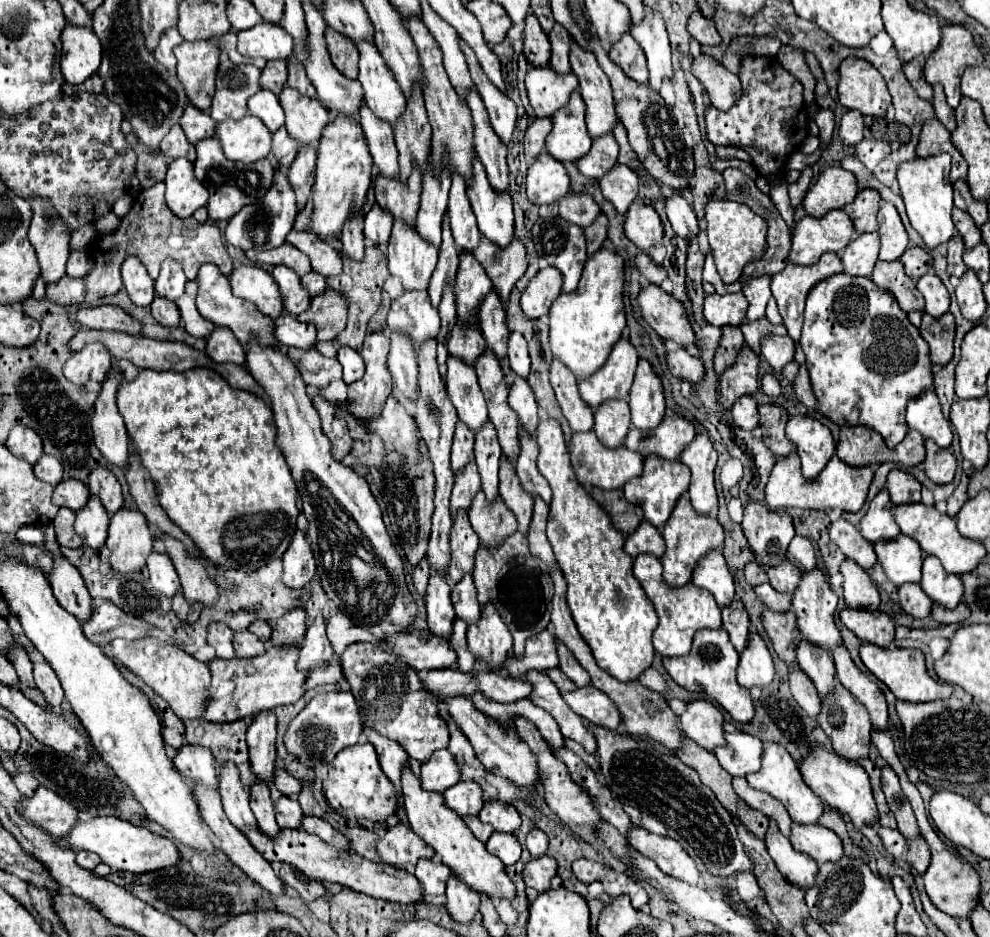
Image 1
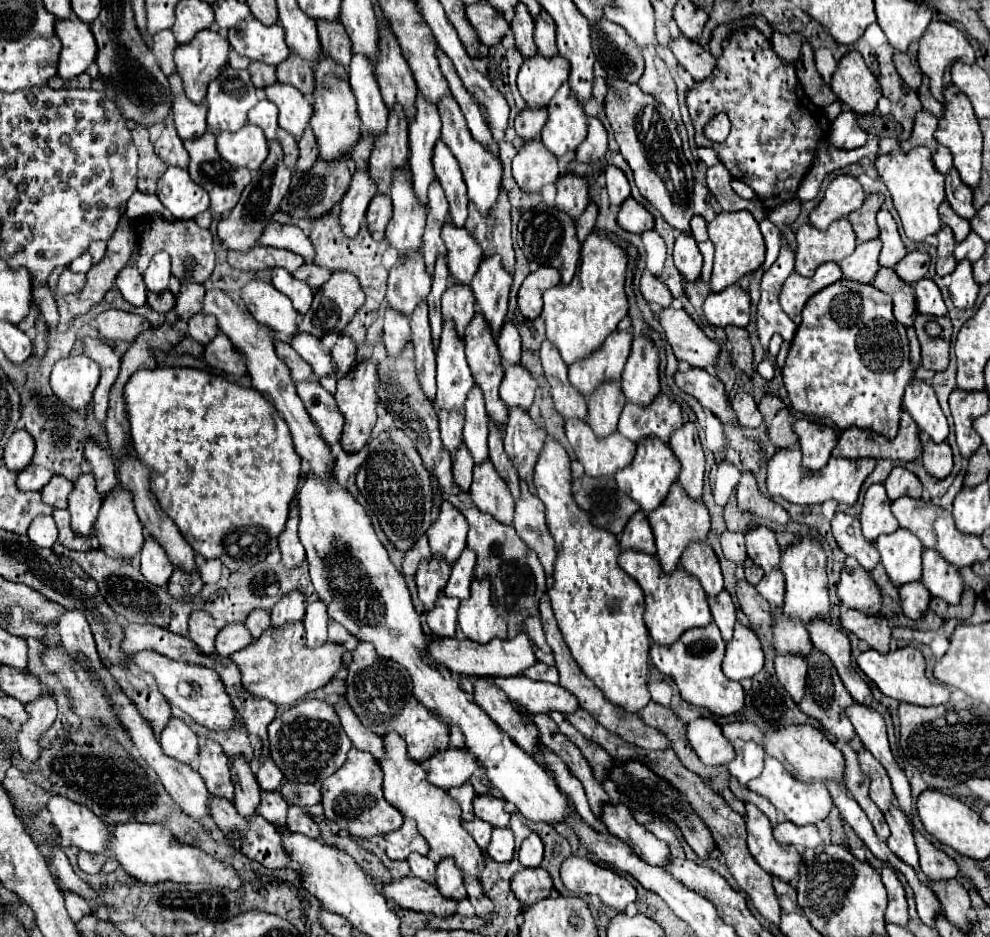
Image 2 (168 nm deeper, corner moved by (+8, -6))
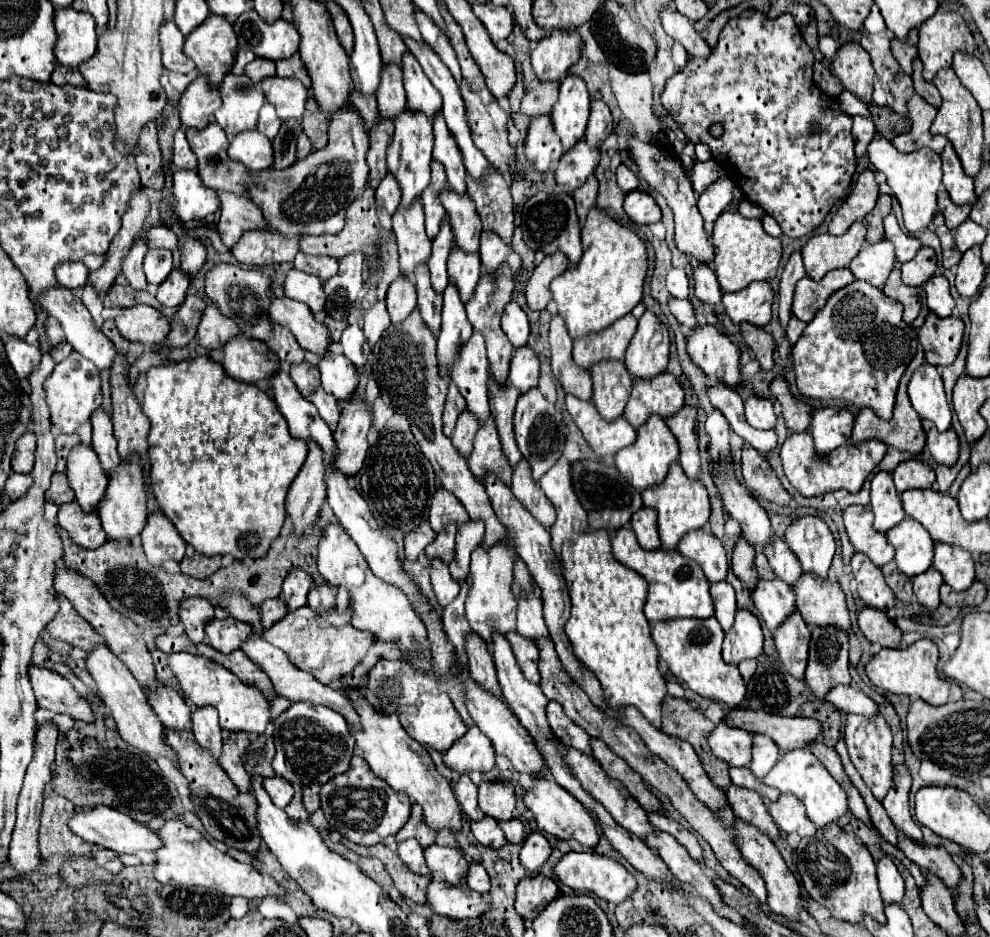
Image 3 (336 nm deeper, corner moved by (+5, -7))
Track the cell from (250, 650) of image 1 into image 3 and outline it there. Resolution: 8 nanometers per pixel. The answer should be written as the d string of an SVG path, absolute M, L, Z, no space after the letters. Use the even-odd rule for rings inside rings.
M235 617L227 619L213 619L205 627L205 643L213 645L221 653L231 653L235 649L241 649L243 641L249 637L251 625L243 623Z

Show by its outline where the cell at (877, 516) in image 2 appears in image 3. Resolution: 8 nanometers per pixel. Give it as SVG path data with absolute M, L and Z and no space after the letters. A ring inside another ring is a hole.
M881 471L871 479L871 511L875 515L873 529L881 533L893 529L905 519L905 511L895 491L891 473Z

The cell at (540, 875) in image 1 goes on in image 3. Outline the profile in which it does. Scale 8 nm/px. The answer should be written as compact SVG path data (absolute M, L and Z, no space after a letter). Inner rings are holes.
M543 873L535 877L525 877L517 885L515 909L521 917L533 919L557 897L557 891L559 891L557 885Z

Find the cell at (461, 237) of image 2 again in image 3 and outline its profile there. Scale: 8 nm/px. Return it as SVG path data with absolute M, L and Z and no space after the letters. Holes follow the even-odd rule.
M451 189L441 193L441 203L447 211L449 225L455 237L455 247L465 253L479 253L481 219L473 211L473 201L467 195L457 195Z

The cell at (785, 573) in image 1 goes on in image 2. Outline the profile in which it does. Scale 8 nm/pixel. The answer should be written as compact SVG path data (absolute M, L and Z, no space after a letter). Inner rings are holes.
M750 526L746 530L746 550L754 564L770 572L780 564L780 546L774 538L774 532L766 526Z

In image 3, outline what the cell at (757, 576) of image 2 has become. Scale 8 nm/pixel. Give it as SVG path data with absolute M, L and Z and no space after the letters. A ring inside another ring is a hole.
M757 553L757 557L755 557L755 569L759 573L759 579L763 579L763 581L773 579L773 571L769 571L769 563L767 563L767 559L765 559L763 553Z

